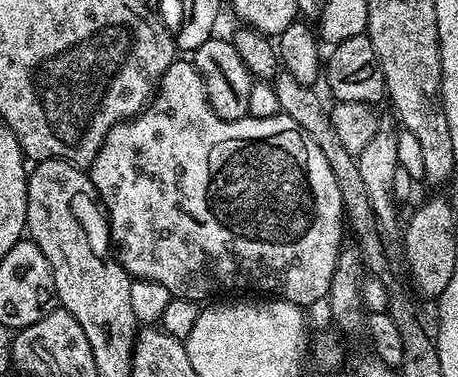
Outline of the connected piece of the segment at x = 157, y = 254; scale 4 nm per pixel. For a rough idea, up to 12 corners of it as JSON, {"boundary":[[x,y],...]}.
{"boundary":[[174,59],[87,169],[130,277],[326,299],[343,209],[289,116]]}

